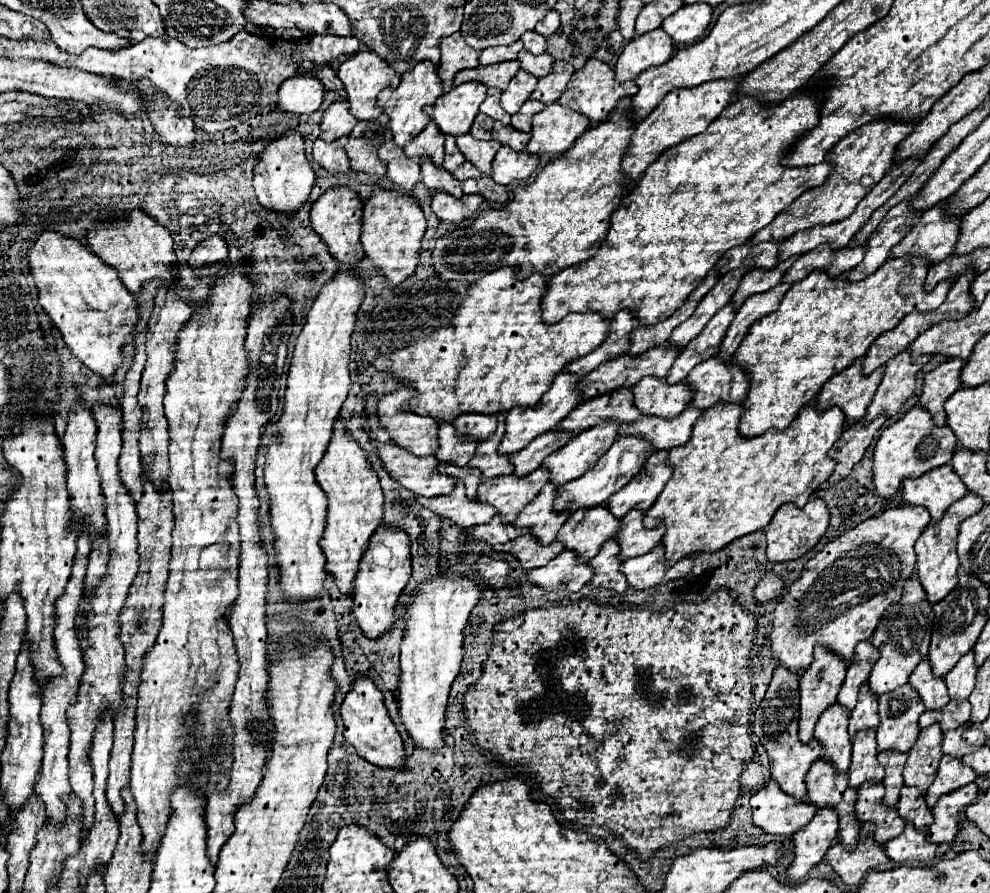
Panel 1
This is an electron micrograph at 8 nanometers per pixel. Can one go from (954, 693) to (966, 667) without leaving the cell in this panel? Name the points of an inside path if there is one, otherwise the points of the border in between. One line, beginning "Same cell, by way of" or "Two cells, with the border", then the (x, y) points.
Same cell, by way of (956, 679)

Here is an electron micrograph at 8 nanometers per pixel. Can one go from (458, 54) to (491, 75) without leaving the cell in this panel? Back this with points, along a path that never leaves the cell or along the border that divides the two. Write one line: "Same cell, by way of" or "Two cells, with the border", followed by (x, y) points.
Two cells, with the border (452, 87), (454, 76), (459, 71), (462, 71), (463, 69), (475, 68), (478, 67), (480, 64)

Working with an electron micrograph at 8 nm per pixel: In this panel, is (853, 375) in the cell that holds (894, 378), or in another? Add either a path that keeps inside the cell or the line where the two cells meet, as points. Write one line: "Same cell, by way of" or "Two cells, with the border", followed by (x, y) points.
Two cells, with the border (864, 420), (867, 407), (871, 404), (874, 392), (877, 390), (885, 374), (885, 365)

